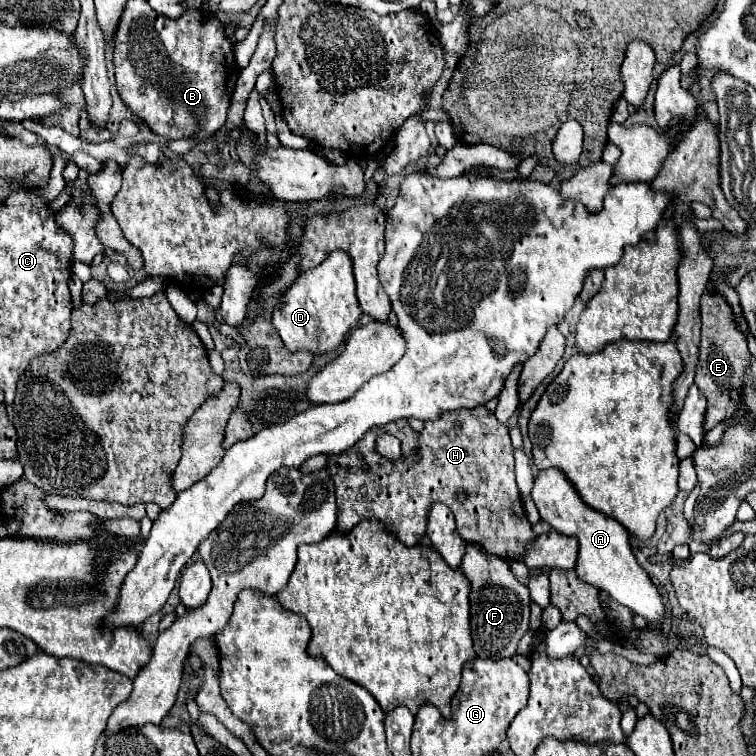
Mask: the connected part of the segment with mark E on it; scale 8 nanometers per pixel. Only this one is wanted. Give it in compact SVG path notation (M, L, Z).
M706 290L702 294L702 340L694 378L694 384L708 398L706 430L712 430L716 424L734 416L738 408L738 392L742 392L742 380L748 358L750 352L746 346L746 338L734 328L730 306L726 304L726 300L722 300L722 296L718 296L718 292Z

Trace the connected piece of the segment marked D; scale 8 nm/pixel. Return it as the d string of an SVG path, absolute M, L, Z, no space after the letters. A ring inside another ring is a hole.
M332 252L316 268L298 274L296 282L276 306L272 322L290 352L308 350L312 354L326 354L344 342L344 334L348 334L350 326L360 318L362 308L356 298L352 260L346 252Z

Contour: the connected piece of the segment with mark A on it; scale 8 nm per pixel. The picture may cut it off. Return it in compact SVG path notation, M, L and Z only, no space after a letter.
M560 468L540 470L534 478L532 488L534 504L540 512L540 518L546 520L554 530L570 536L578 536L580 552L576 574L582 582L594 584L600 590L606 590L614 600L628 606L632 612L648 618L650 624L660 624L666 616L664 604L660 600L658 588L650 582L646 570L636 562L632 548L630 548L630 534L628 530L618 524L614 518L590 508L574 488L574 484L566 478Z

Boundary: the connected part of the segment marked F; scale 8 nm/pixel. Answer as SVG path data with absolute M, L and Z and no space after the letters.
M466 542L462 572L470 580L470 624L478 658L512 658L520 638L528 632L530 592L510 570L508 562L482 550L478 542Z

